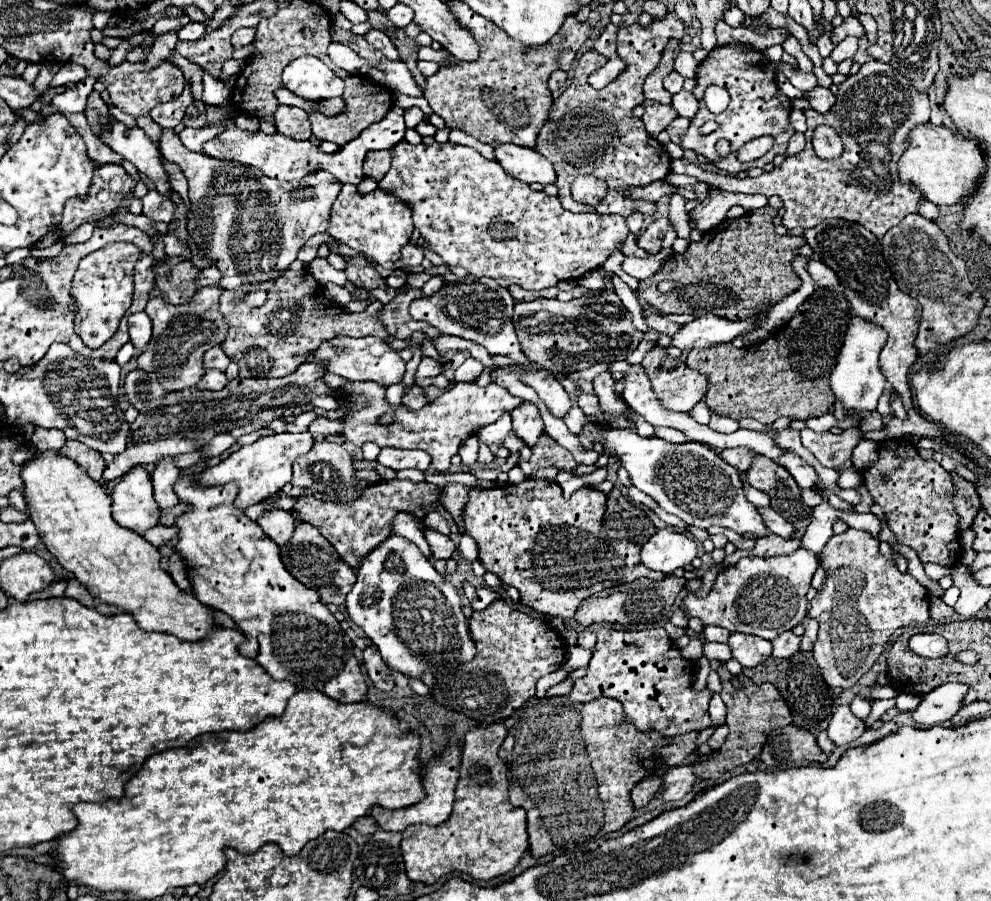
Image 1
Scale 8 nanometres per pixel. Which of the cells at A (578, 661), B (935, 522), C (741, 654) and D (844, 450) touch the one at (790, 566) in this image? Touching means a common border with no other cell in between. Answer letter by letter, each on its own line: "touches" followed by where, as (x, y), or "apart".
A: apart
B: apart
C: touches (751, 634)
D: apart

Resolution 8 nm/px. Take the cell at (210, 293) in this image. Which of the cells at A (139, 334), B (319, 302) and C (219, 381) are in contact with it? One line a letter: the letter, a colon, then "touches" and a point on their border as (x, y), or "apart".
A: touches (151, 328)
B: touches (222, 317)
C: touches (200, 377)

